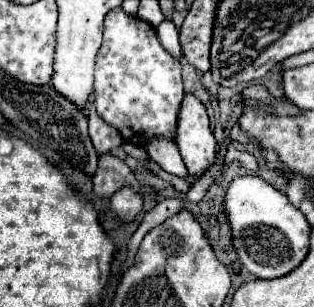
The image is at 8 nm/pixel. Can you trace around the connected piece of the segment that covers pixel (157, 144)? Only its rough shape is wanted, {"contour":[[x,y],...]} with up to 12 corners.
{"contour":[[168,138],[146,144],[148,156],[168,174],[186,176],[178,146]]}

